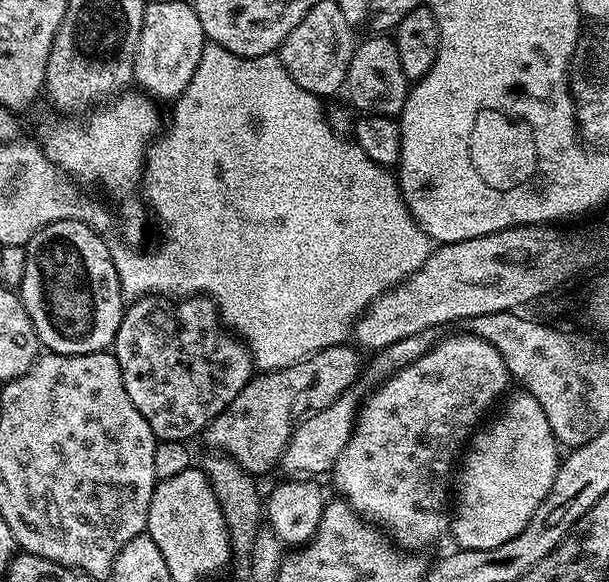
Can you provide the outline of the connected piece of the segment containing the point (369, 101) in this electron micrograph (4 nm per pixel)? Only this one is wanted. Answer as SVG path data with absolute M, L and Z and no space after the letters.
M368 37L372 38L366 39L361 46L359 43L352 52L352 59L344 77L344 90L349 98L347 101L357 111L360 109L360 112L365 115L399 115L400 109L402 109L408 99L410 80L406 76L406 72L402 72L402 60L398 60L398 48L391 37Z

